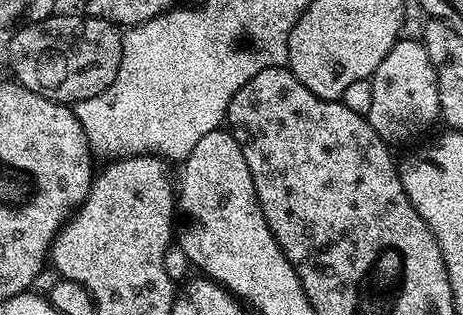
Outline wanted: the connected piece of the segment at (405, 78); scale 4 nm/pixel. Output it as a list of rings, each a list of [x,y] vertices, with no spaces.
[[[418,39],[395,42],[370,79],[373,101],[367,115],[375,132],[386,142],[407,140],[425,131],[439,113],[439,85],[428,50]]]

